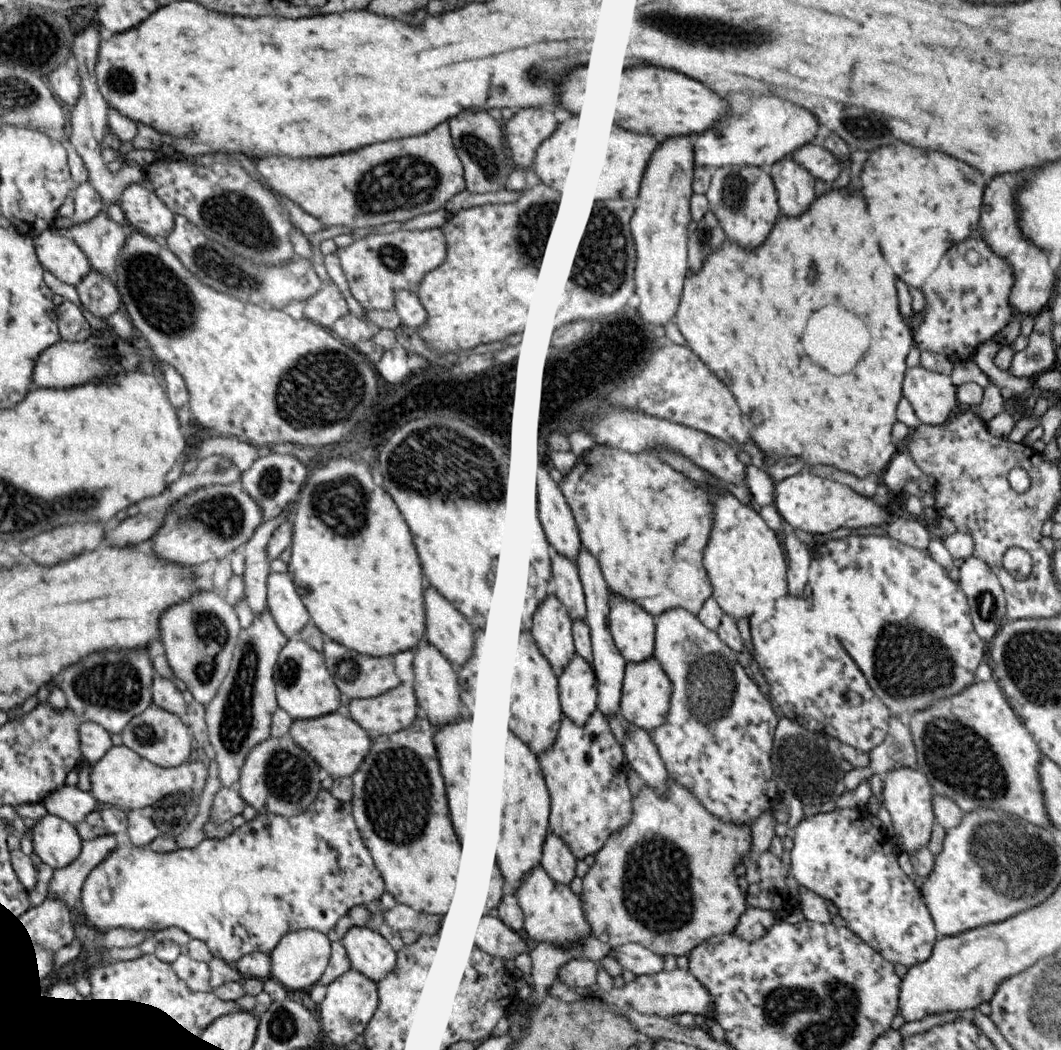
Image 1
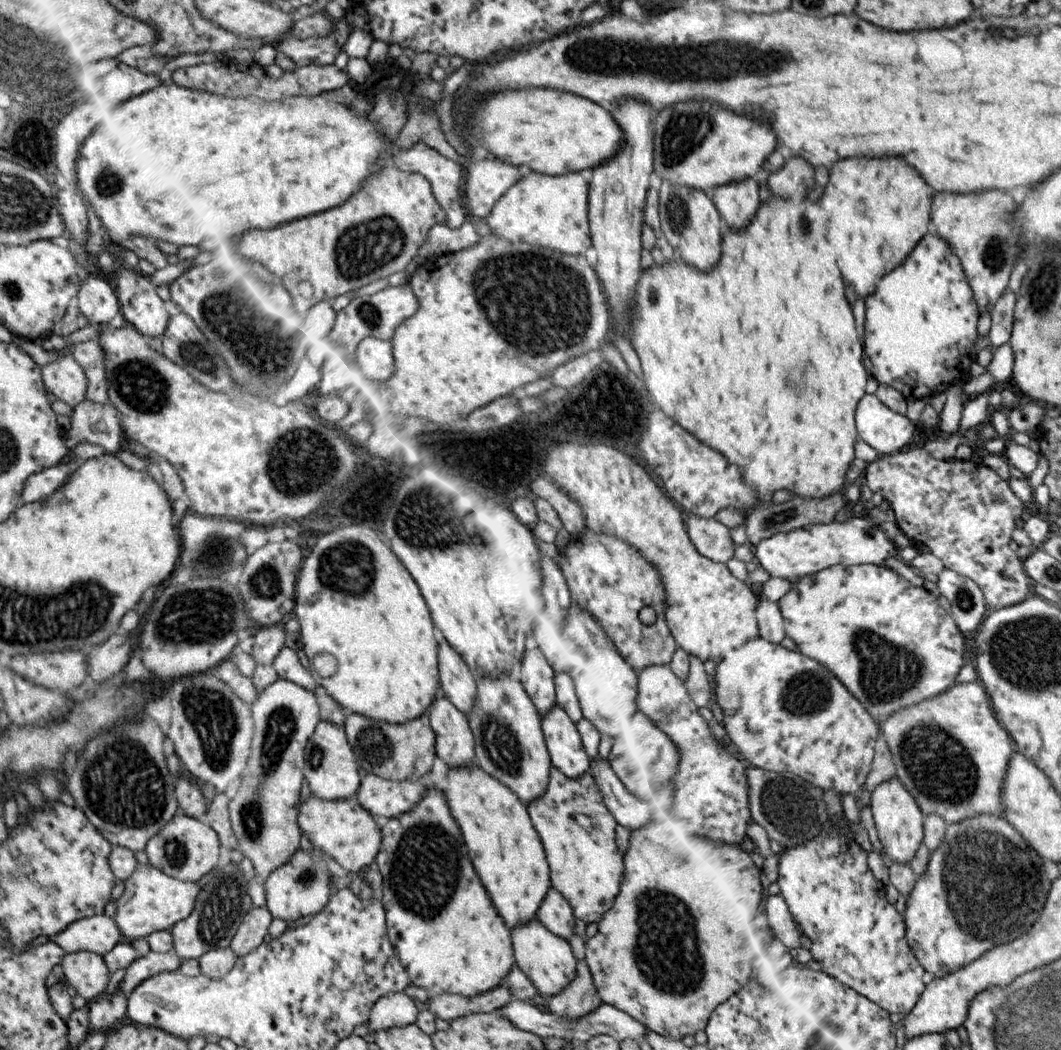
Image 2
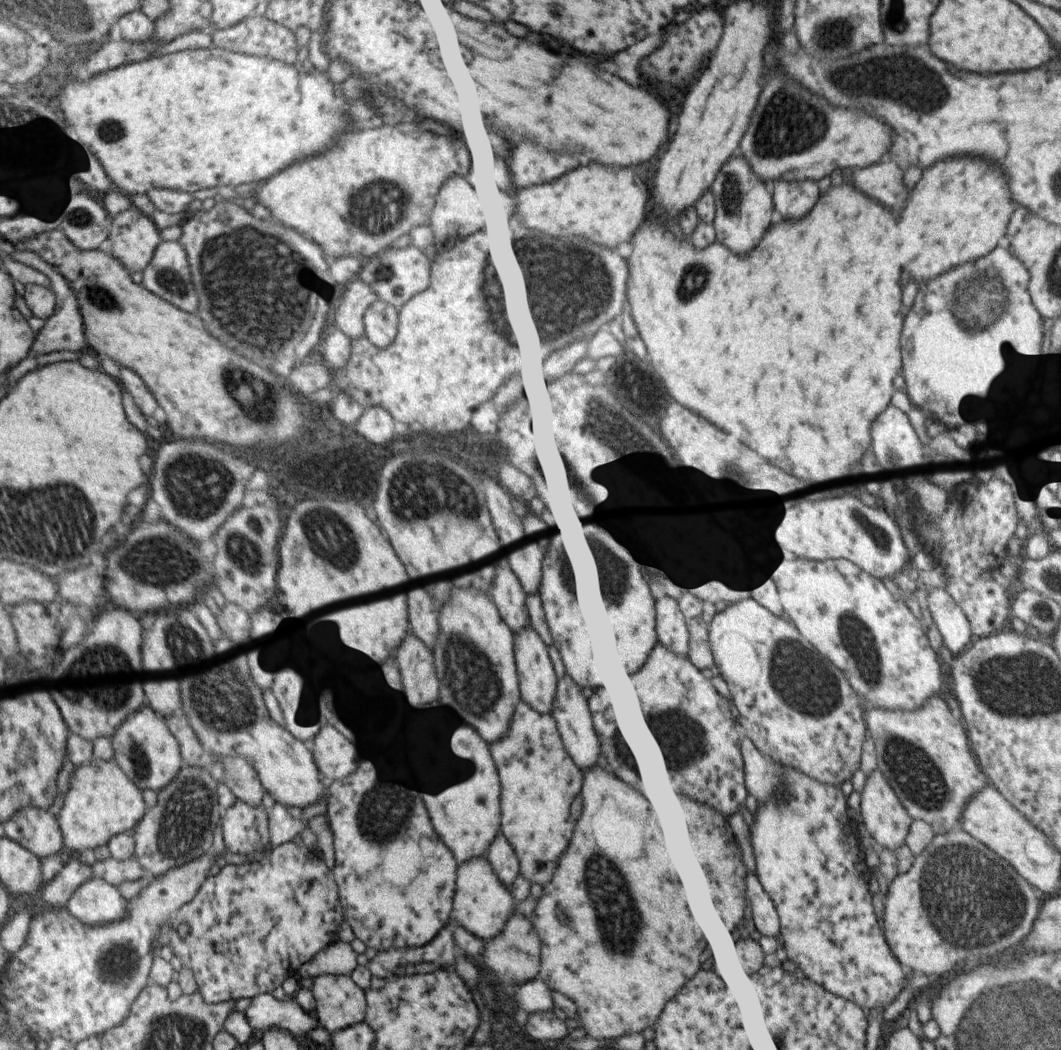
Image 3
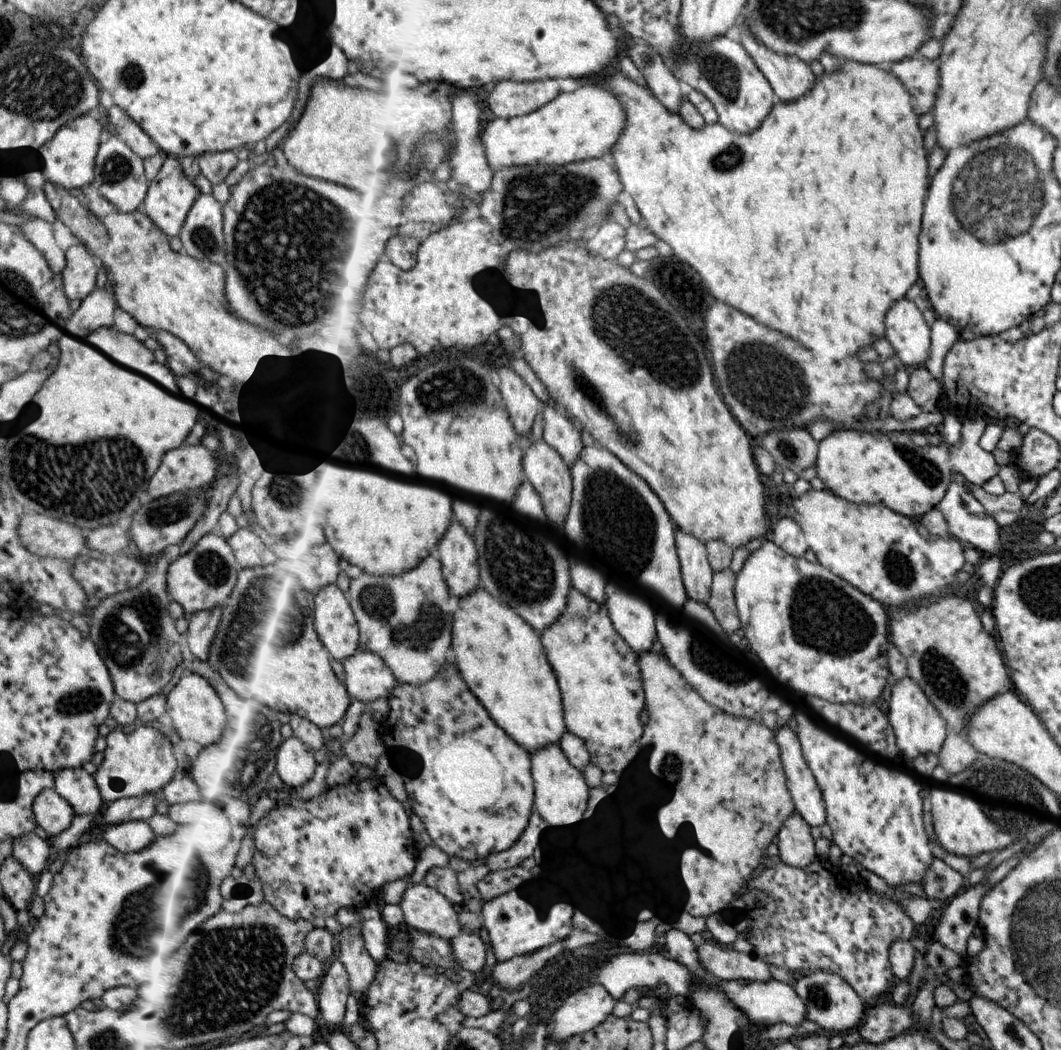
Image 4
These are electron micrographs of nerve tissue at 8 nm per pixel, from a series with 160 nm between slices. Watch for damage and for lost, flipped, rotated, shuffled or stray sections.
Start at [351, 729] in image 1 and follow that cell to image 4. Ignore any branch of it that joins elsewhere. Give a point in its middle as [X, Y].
[291, 671]

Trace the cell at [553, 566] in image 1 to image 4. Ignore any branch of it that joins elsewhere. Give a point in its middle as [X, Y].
[544, 470]

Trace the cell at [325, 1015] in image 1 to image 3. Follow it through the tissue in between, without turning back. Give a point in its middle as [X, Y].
[354, 1045]

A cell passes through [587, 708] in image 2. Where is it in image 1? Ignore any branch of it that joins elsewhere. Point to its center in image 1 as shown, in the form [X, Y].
[633, 629]

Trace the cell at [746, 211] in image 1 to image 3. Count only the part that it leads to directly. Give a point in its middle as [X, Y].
[743, 212]

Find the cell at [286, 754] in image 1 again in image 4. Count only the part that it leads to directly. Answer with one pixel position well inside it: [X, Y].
[296, 763]

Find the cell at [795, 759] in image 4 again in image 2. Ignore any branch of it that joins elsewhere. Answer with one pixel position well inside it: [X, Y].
[783, 927]

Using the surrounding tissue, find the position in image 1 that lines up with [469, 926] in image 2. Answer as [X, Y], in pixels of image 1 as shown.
[438, 842]

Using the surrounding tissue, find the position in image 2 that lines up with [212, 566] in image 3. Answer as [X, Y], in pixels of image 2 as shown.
[226, 618]

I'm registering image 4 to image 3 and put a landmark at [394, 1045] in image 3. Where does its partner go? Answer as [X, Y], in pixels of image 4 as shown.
[488, 956]

